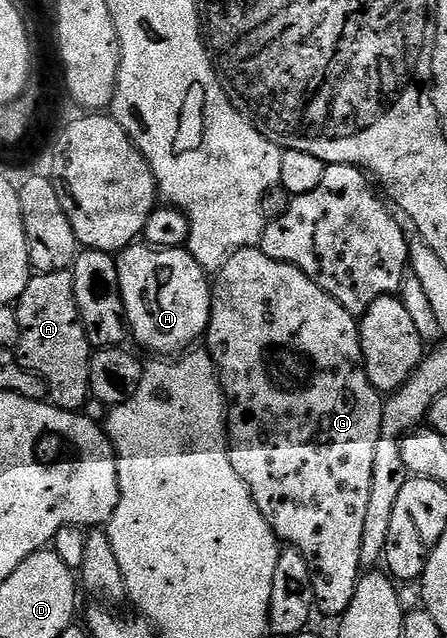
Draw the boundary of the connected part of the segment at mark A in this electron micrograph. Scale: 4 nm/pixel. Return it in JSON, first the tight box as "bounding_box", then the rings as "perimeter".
{"bounding_box":[16,270,92,411],"perimeter":[[[70,270],[35,273],[18,297],[16,309],[20,320],[20,344],[16,351],[18,363],[44,379],[46,393],[53,405],[61,410],[81,411],[92,396],[92,347],[80,320],[73,273]]]}

